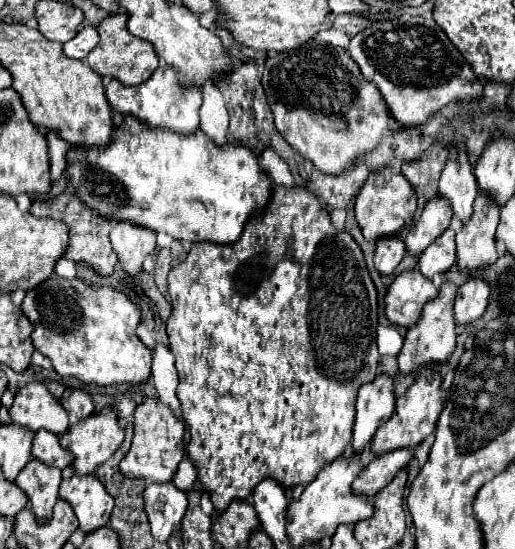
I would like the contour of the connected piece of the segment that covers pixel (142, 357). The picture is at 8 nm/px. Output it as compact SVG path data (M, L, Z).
M53 275L25 293L21 309L35 327L31 333L35 349L51 359L53 369L61 377L75 377L103 387L147 381L151 351L135 335L141 323L141 309L125 293L111 287L93 289L81 279L67 281Z

